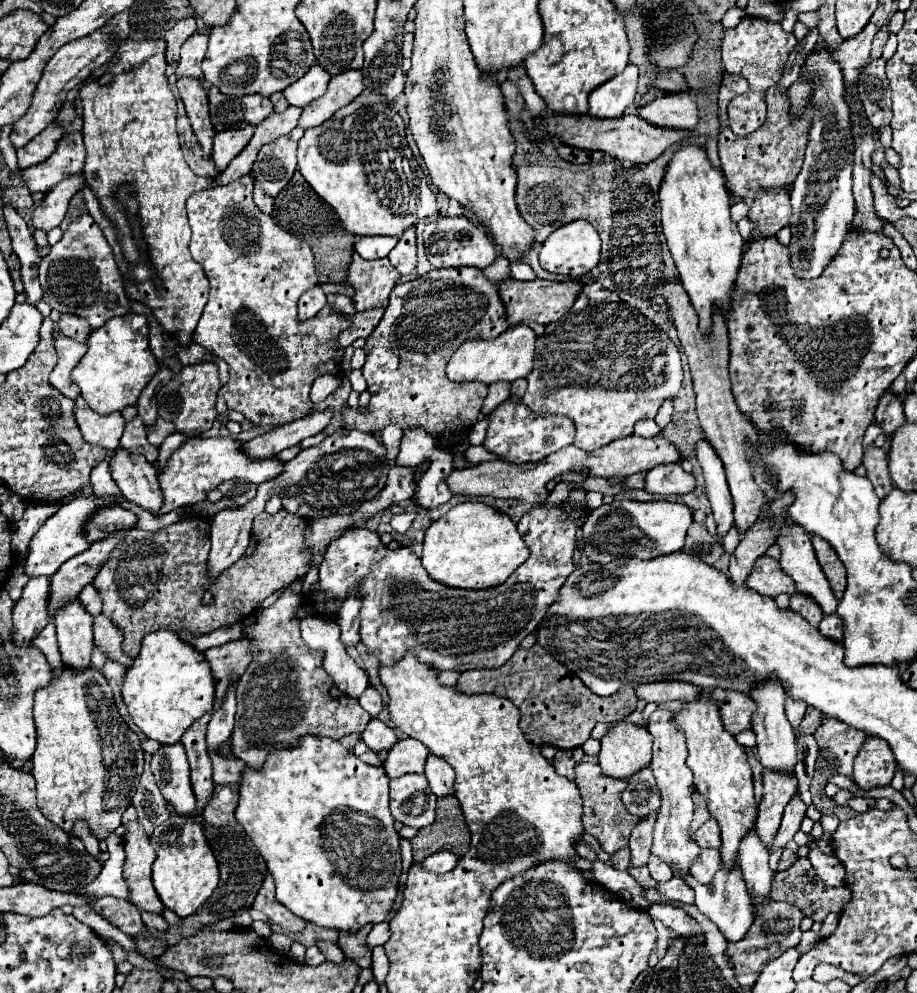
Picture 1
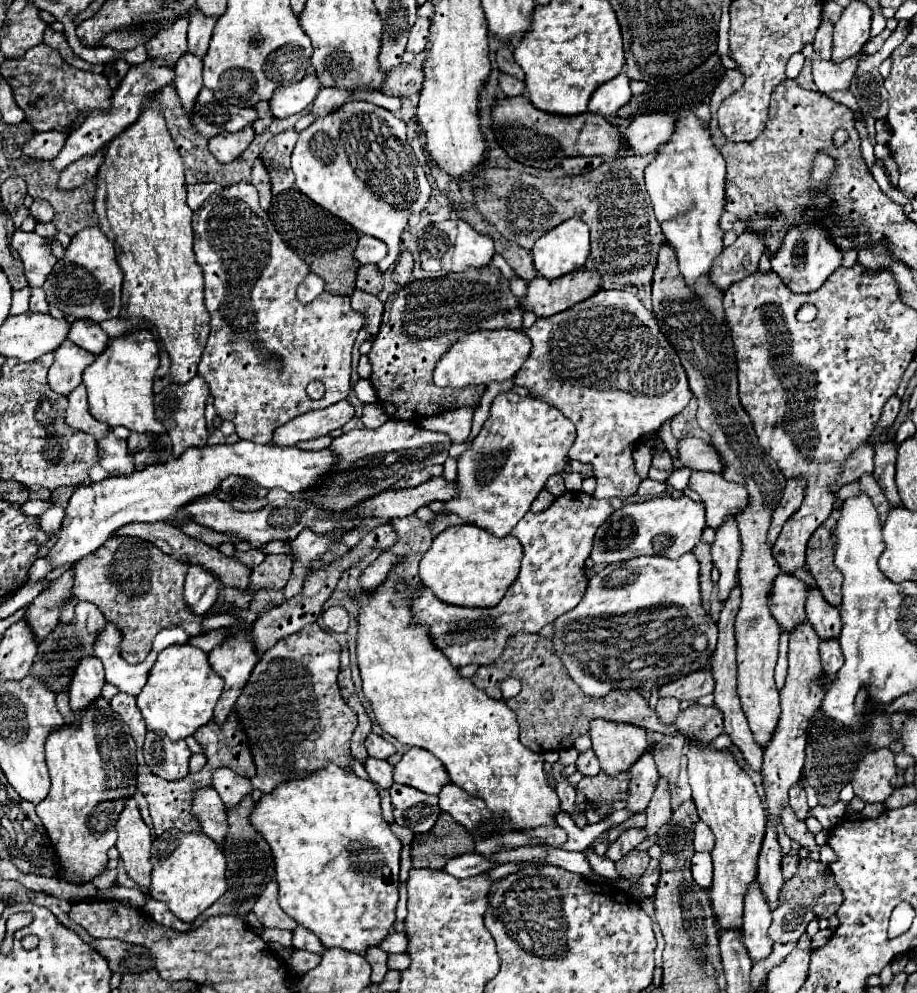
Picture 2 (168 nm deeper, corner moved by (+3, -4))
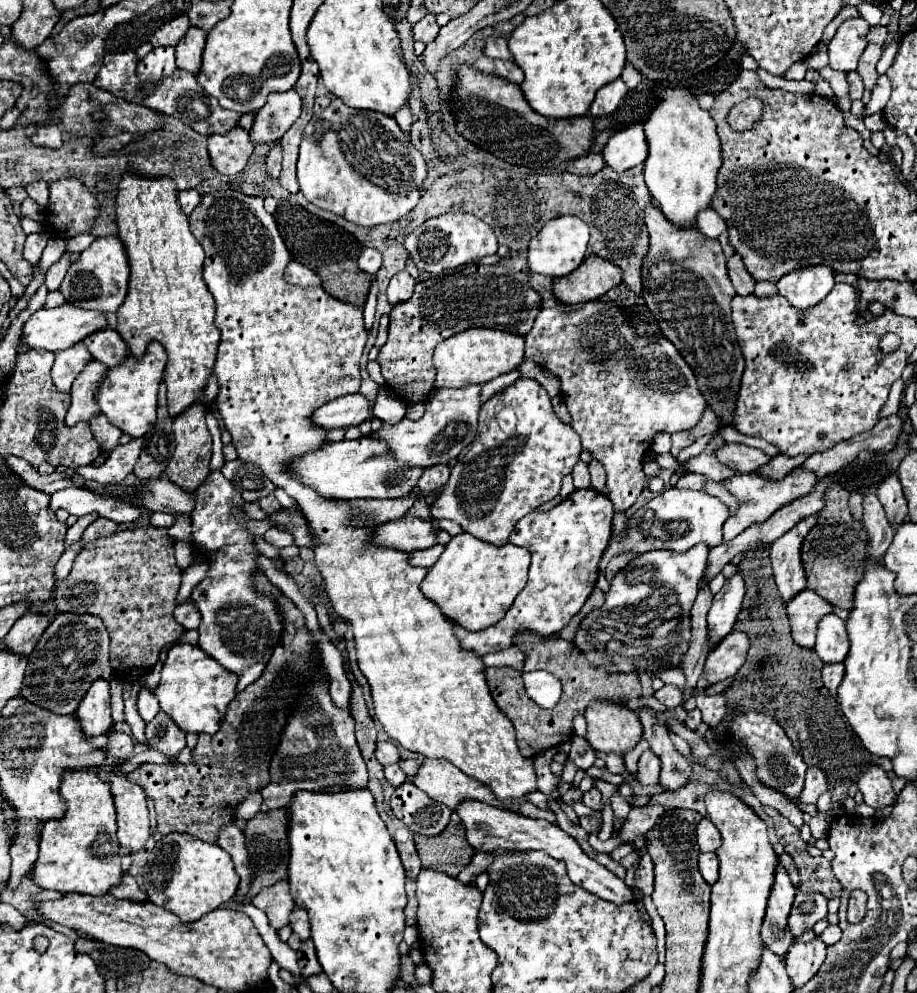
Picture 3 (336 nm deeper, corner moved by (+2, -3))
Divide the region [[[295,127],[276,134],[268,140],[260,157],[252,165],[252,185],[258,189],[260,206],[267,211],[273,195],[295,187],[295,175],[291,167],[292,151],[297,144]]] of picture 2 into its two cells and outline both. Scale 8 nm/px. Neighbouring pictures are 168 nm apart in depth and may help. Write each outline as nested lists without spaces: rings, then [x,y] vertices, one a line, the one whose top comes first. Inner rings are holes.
[[[289,127],[268,140],[262,149],[260,157],[268,171],[273,195],[287,192],[295,187],[291,155],[297,144],[297,138],[295,127]]]
[[[262,157],[255,160],[251,171],[252,185],[258,189],[260,206],[267,211],[273,198],[268,171],[263,164]]]

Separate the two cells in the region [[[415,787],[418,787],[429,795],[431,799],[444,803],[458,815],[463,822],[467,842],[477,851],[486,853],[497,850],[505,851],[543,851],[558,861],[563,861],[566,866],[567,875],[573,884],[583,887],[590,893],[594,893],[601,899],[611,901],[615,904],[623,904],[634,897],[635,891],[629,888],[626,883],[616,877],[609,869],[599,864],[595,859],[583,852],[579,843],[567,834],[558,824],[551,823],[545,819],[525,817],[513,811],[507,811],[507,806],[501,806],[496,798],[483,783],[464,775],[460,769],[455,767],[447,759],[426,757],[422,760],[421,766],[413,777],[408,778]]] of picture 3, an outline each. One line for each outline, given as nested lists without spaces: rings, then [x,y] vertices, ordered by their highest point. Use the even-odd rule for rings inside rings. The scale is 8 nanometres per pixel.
[[[426,757],[413,777],[408,778],[415,787],[431,799],[444,803],[453,811],[463,799],[476,799],[488,805],[501,807],[500,802],[483,783],[464,775],[447,759]]]
[[[463,799],[454,808],[453,813],[458,815],[463,822],[466,832],[467,842],[477,851],[486,851],[486,853],[497,850],[505,851],[526,851],[538,850],[543,851],[558,861],[563,861],[566,866],[567,875],[573,884],[583,887],[590,893],[594,893],[601,899],[611,901],[615,904],[623,904],[634,897],[635,891],[629,888],[626,883],[616,877],[609,869],[599,864],[595,859],[583,852],[579,843],[567,834],[558,824],[551,823],[545,819],[535,819],[525,817],[513,811],[507,811],[507,806],[496,807],[488,805],[484,801],[476,799]]]

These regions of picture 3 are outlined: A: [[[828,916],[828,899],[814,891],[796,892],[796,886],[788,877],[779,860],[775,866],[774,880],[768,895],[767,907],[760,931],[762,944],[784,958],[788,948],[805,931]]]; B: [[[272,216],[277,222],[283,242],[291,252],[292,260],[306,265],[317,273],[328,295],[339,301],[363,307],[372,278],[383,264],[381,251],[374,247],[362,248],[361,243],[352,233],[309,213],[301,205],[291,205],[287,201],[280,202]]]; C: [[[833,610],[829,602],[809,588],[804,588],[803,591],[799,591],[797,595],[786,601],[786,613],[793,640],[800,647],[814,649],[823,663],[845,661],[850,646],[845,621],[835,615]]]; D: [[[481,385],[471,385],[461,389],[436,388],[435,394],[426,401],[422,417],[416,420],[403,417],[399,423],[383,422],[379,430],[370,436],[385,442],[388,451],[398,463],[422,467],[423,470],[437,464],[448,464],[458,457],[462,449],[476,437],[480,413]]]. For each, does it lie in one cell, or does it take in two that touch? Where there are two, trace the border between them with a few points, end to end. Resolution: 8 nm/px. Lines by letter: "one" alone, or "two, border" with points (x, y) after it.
A: two, border (796, 892), (786, 919), (786, 929), (793, 940)
B: two, border (362, 248), (358, 256), (357, 265), (373, 276)
C: two, border (832, 612), (828, 612), (818, 621), (815, 631), (814, 648)
D: one

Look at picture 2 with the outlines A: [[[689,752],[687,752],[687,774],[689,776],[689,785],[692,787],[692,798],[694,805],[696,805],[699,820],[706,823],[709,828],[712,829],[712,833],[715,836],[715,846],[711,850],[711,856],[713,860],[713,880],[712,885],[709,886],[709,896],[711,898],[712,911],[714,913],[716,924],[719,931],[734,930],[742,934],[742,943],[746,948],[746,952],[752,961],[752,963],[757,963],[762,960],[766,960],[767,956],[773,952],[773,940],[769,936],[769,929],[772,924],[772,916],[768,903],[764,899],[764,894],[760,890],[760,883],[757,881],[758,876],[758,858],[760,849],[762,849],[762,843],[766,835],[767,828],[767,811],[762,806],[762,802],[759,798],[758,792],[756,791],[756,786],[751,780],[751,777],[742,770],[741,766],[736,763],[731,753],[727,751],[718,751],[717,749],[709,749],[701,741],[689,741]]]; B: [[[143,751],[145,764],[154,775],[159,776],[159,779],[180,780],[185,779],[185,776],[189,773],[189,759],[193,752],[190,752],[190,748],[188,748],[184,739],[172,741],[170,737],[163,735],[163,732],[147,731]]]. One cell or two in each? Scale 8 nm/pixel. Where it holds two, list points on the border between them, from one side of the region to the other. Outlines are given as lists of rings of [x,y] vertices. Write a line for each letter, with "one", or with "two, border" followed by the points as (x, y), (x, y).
A: two, border (756, 881), (747, 888), (744, 896), (741, 933)
B: one

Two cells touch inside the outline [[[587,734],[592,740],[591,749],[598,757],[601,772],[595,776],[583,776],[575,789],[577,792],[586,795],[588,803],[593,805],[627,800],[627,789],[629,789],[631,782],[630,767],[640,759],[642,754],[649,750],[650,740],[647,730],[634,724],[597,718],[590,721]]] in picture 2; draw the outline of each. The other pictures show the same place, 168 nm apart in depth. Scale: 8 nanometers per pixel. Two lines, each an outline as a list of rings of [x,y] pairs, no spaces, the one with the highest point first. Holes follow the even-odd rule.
[[[597,718],[590,721],[587,734],[592,740],[591,749],[598,757],[600,769],[608,776],[629,771],[649,750],[647,730],[634,724]]]
[[[601,771],[595,776],[583,776],[575,789],[586,795],[589,804],[602,805],[627,800],[630,782],[629,771],[620,772],[617,776],[608,776]]]

